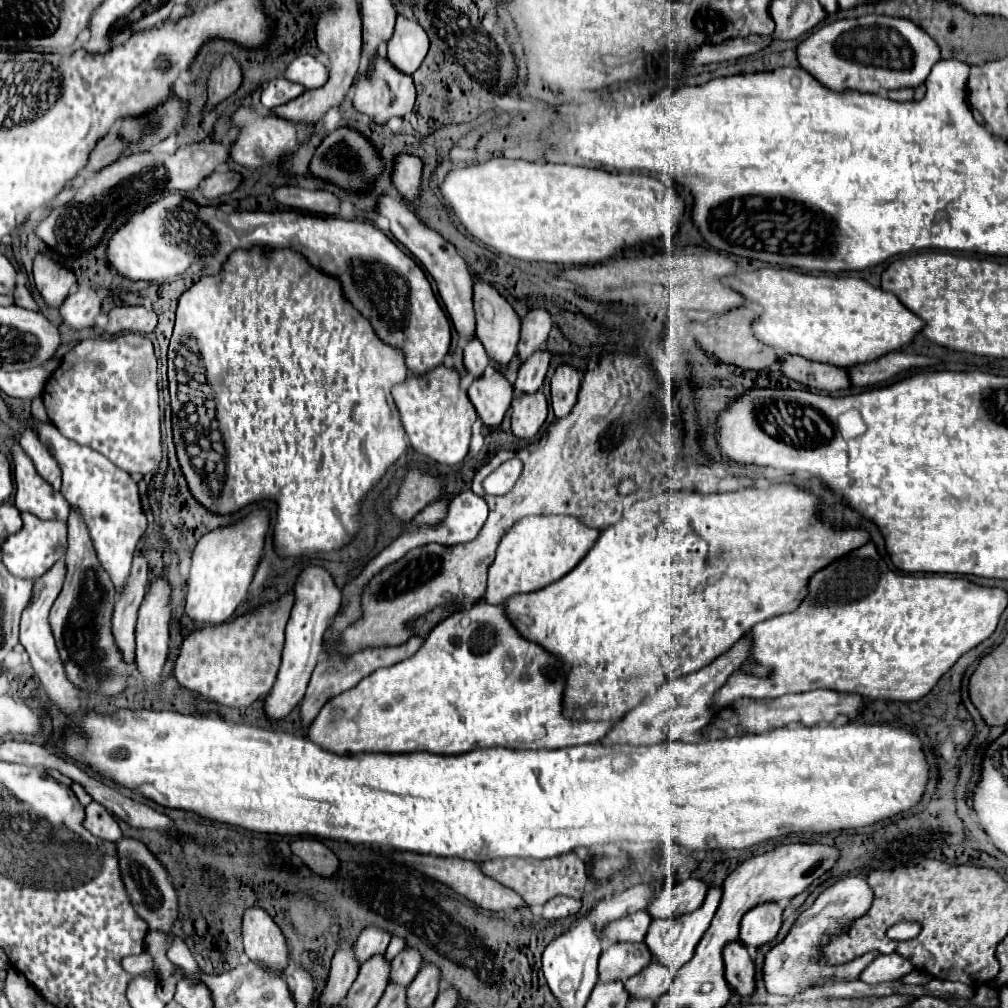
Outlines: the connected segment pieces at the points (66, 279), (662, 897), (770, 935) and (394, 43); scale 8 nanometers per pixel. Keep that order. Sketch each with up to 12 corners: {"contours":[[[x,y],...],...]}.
{"contours":[[[44,252],[34,256],[34,284],[60,306],[76,274]],[[682,878],[662,886],[652,900],[652,918],[676,920],[704,904],[708,886]],[[756,906],[742,918],[740,942],[760,948],[778,936],[782,908]],[[396,20],[388,62],[412,76],[428,52],[424,28]]]}

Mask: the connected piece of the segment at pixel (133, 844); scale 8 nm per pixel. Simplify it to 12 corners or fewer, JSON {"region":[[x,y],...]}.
{"region":[[122,838],[122,880],[150,930],[170,930],[178,894],[140,840]]}

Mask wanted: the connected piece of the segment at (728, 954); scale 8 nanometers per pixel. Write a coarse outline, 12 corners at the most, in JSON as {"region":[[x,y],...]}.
{"region":[[740,942],[724,948],[726,982],[754,992],[754,964]]}

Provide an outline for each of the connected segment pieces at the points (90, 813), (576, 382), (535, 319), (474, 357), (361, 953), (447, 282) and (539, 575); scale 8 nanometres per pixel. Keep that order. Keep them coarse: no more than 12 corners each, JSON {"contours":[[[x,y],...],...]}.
{"contours":[[[72,784],[86,806],[84,826],[100,840],[122,836],[116,818],[90,794]],[[560,364],[552,376],[556,418],[568,414],[580,390],[580,374]],[[534,308],[522,318],[518,356],[524,362],[544,346],[550,312]],[[476,336],[464,348],[464,364],[474,378],[486,372],[488,358]],[[374,926],[362,930],[354,944],[358,966],[384,954],[390,934]],[[400,196],[376,212],[432,274],[462,338],[476,334],[472,276],[464,258]],[[530,516],[502,536],[486,602],[566,576],[600,532]]]}

